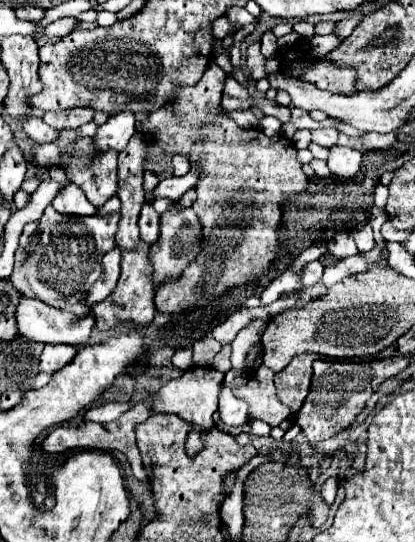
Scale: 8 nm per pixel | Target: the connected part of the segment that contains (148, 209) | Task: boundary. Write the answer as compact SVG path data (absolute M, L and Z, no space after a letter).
M144 205L142 207L142 213L140 213L140 237L144 243L148 245L154 245L160 237L160 215L154 211L152 205Z

